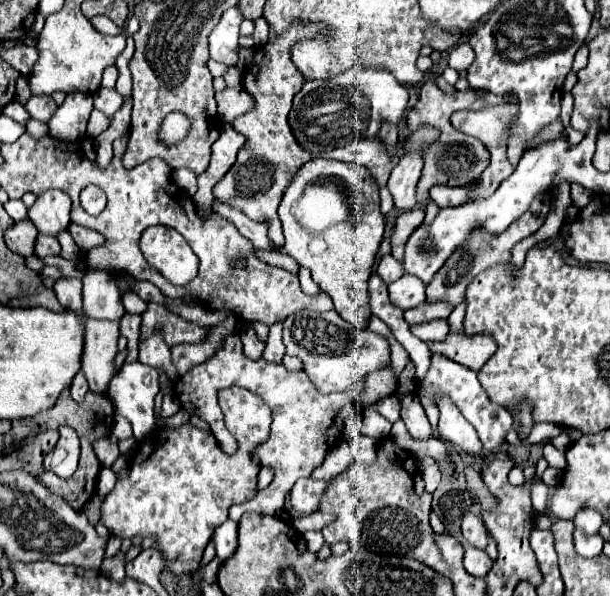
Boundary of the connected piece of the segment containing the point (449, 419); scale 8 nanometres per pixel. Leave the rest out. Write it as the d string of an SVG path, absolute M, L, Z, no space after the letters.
M441 397L439 403L439 435L443 441L451 445L459 445L463 451L483 451L483 443L479 441L479 435L475 433L475 427L465 421L465 417L455 409L455 405Z

